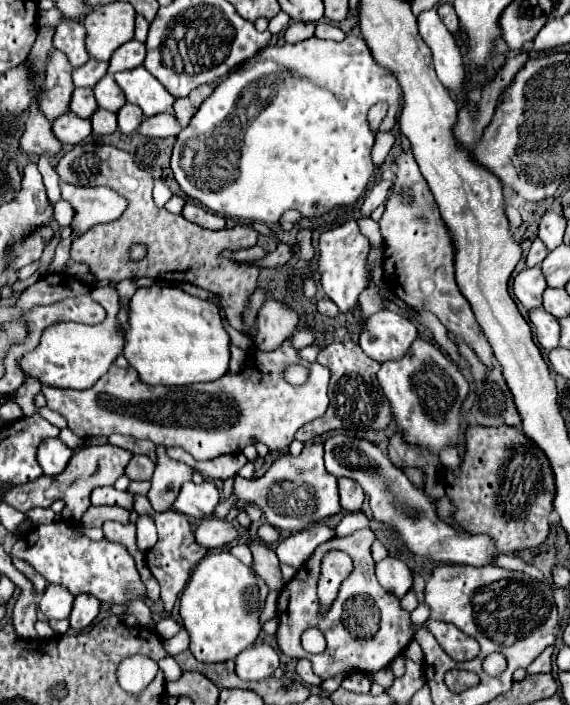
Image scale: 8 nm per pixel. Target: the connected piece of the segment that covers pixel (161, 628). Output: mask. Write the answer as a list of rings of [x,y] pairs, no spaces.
[[[162,618],[160,622],[158,622],[158,632],[162,634],[162,638],[172,638],[172,636],[176,636],[178,632],[182,630],[182,626],[174,620],[174,618]]]

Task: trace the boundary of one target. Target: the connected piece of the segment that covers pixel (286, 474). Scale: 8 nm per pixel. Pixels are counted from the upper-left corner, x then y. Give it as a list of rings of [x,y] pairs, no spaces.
[[[310,442],[304,446],[304,450],[298,456],[282,454],[280,458],[274,460],[274,464],[266,470],[266,476],[252,478],[252,480],[242,480],[240,476],[234,478],[234,494],[230,500],[224,500],[216,506],[214,516],[224,518],[228,510],[234,506],[236,500],[242,500],[246,504],[256,504],[266,522],[278,530],[288,530],[288,532],[300,532],[308,528],[314,522],[320,522],[328,516],[334,516],[342,512],[340,502],[338,502],[338,484],[336,476],[328,474],[324,468],[324,444],[320,442]]]

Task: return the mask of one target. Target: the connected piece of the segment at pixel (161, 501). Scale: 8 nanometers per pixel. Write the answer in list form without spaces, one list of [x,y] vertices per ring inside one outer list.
[[[156,448],[158,452],[158,464],[152,476],[152,488],[148,490],[146,498],[150,500],[152,508],[156,512],[164,512],[172,508],[172,500],[176,498],[176,492],[180,490],[180,484],[192,480],[194,470],[186,466],[184,462],[170,460],[166,456],[164,448]]]

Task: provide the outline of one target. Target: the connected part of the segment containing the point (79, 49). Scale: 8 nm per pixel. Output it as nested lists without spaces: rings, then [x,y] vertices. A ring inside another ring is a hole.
[[[76,22],[58,24],[54,34],[54,48],[64,52],[74,68],[82,66],[90,58],[84,48],[84,26]]]

